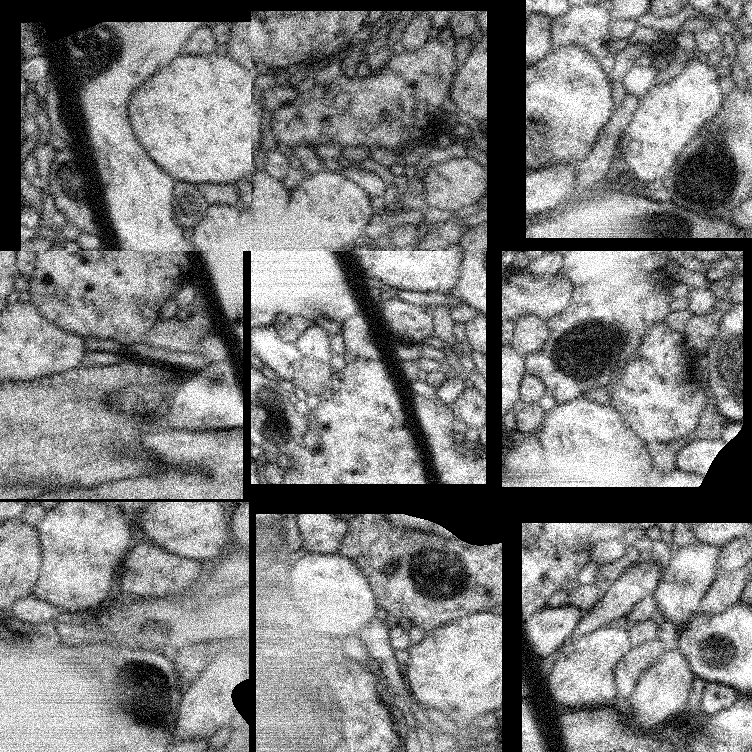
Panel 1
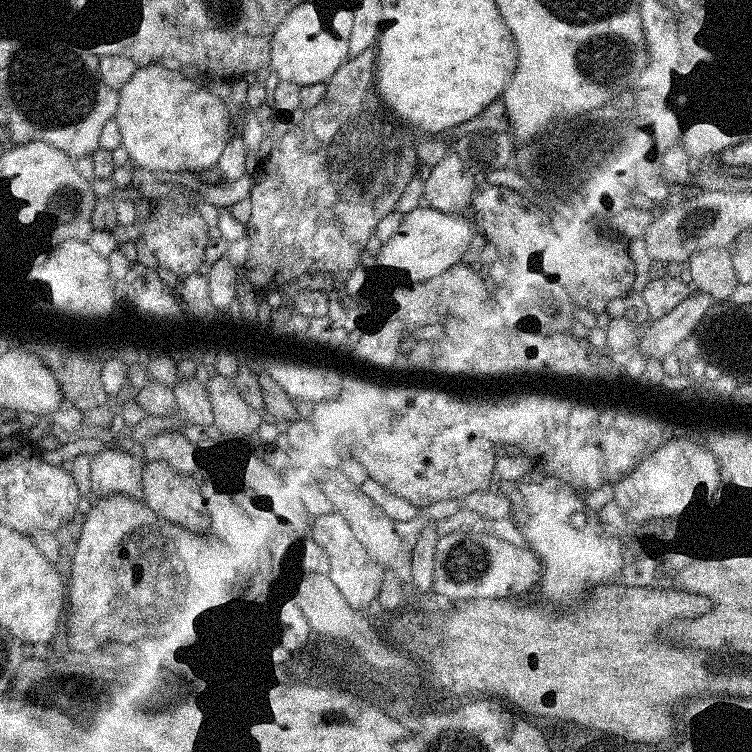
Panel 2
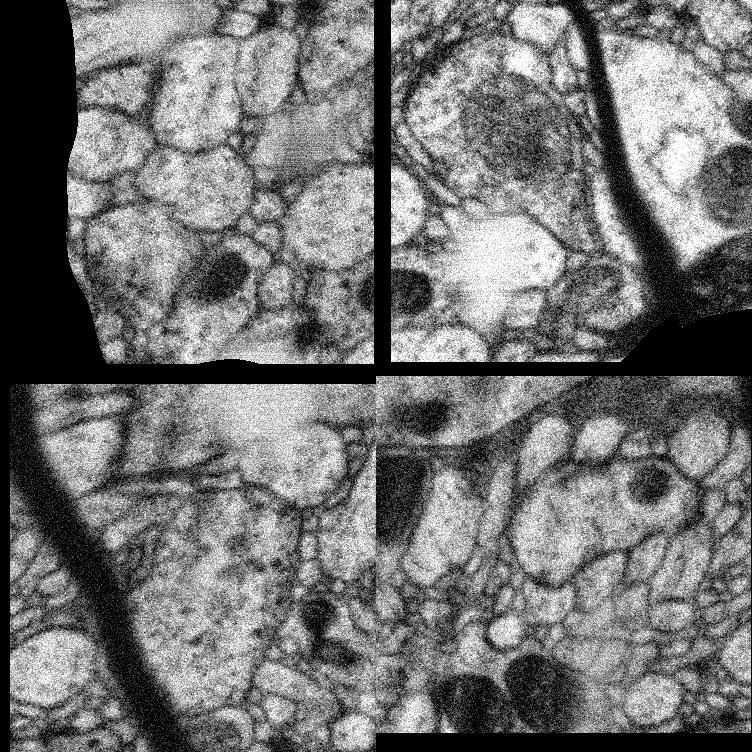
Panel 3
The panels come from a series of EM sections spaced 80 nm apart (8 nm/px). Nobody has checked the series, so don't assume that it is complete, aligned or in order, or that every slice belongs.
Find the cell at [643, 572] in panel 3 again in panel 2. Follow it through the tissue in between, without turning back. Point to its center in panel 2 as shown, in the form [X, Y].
[233, 525]

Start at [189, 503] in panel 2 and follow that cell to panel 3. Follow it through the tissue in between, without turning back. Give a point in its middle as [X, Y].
[593, 581]

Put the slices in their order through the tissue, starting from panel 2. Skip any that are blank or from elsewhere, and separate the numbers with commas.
2, 1, 3

